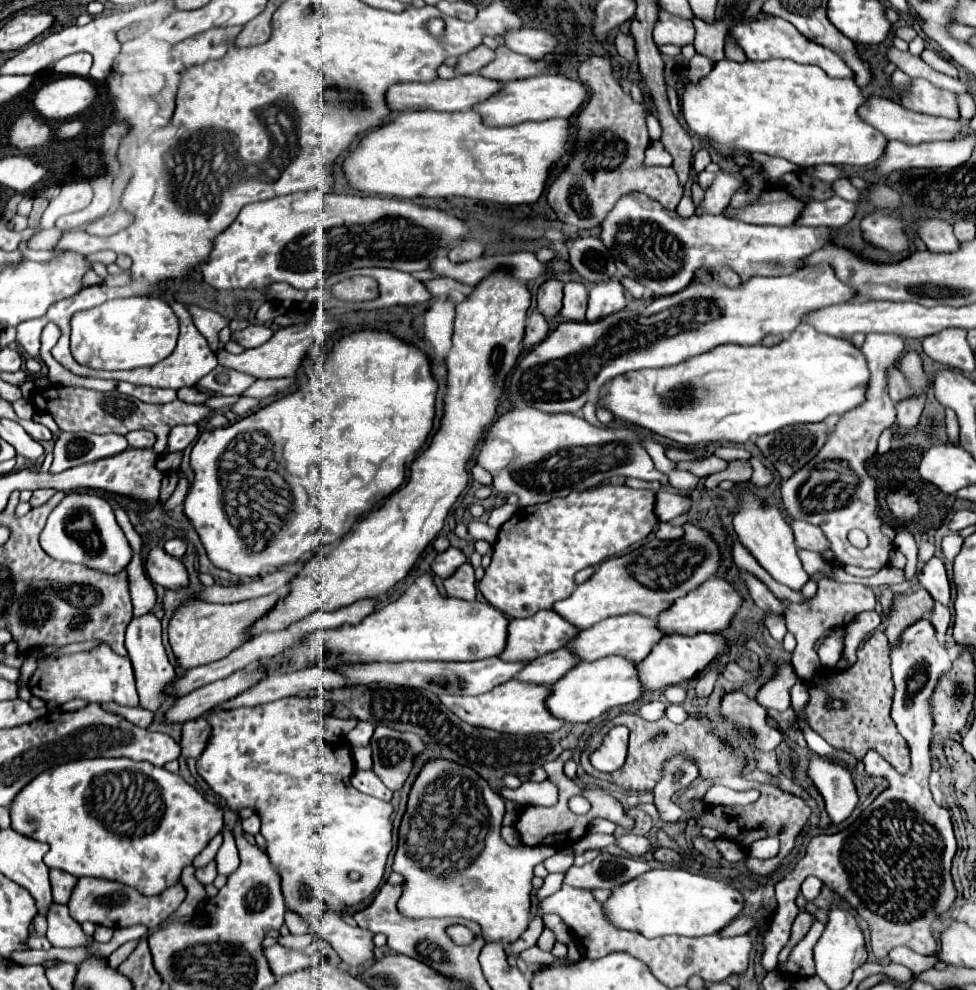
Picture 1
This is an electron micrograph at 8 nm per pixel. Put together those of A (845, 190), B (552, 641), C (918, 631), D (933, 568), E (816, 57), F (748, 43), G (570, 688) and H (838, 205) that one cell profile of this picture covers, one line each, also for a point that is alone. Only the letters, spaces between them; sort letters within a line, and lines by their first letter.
A
B
C
D
E F
G
H

